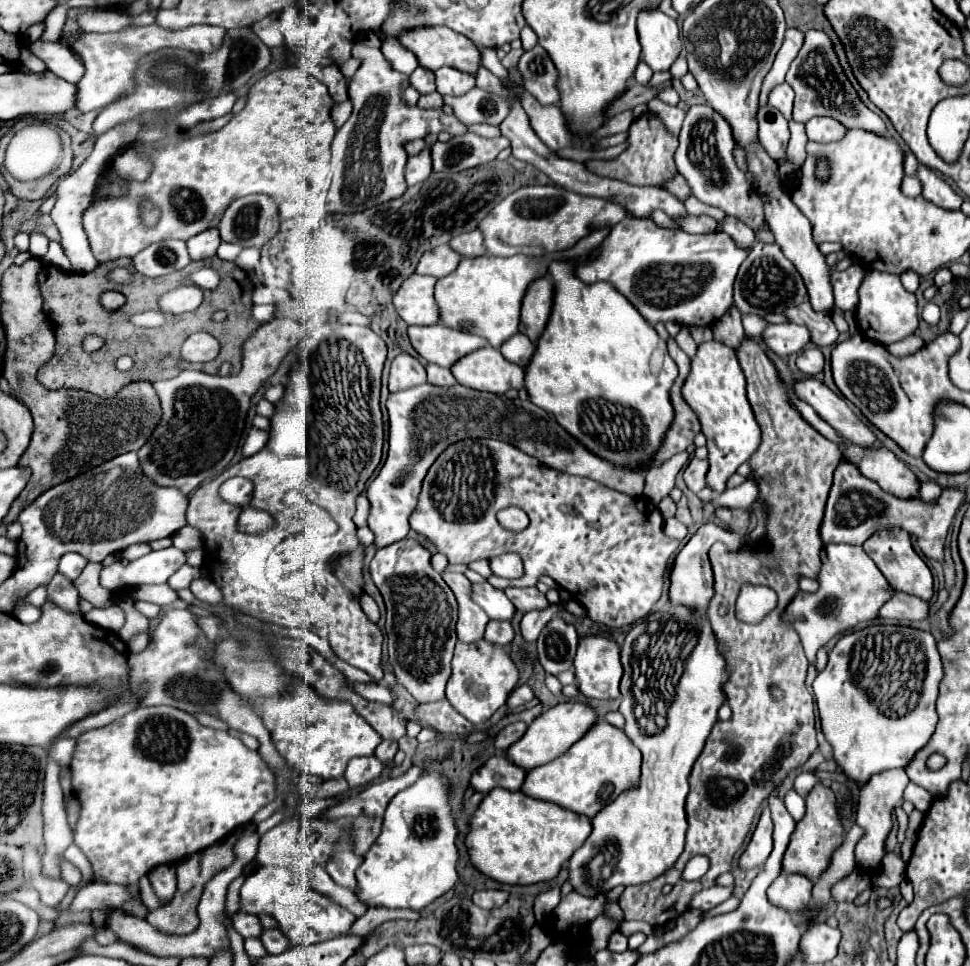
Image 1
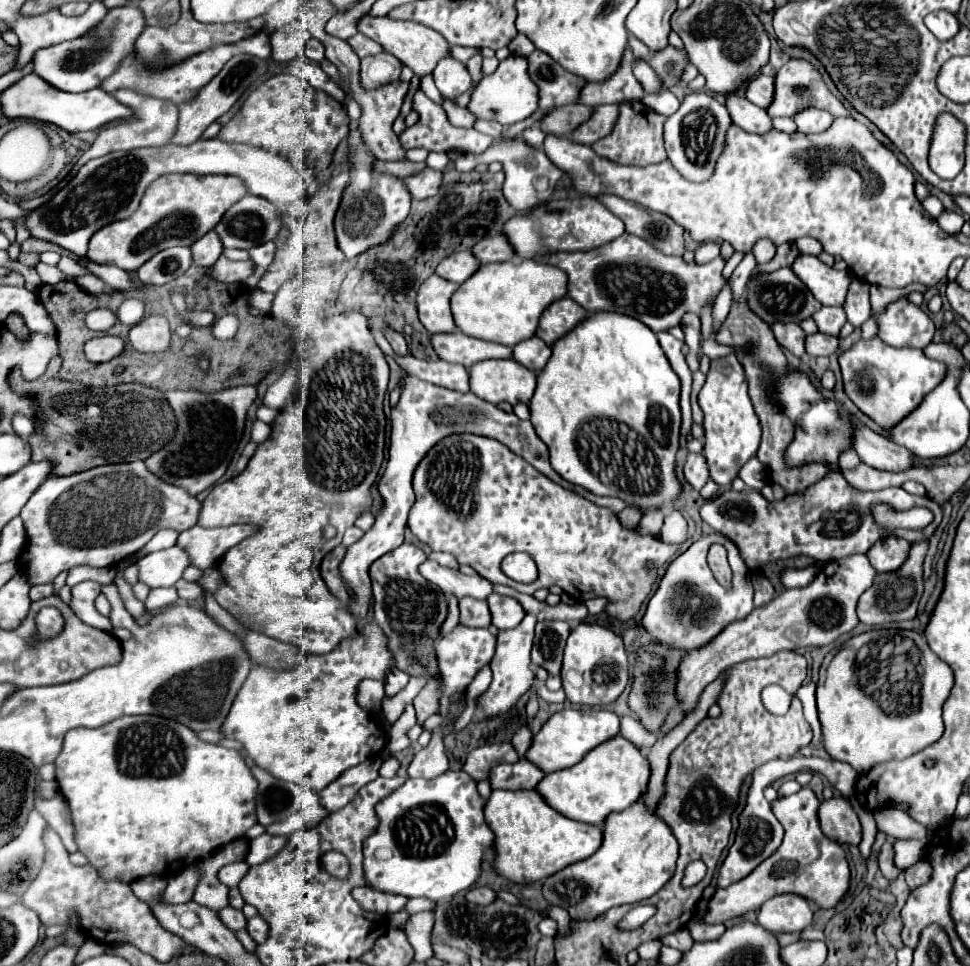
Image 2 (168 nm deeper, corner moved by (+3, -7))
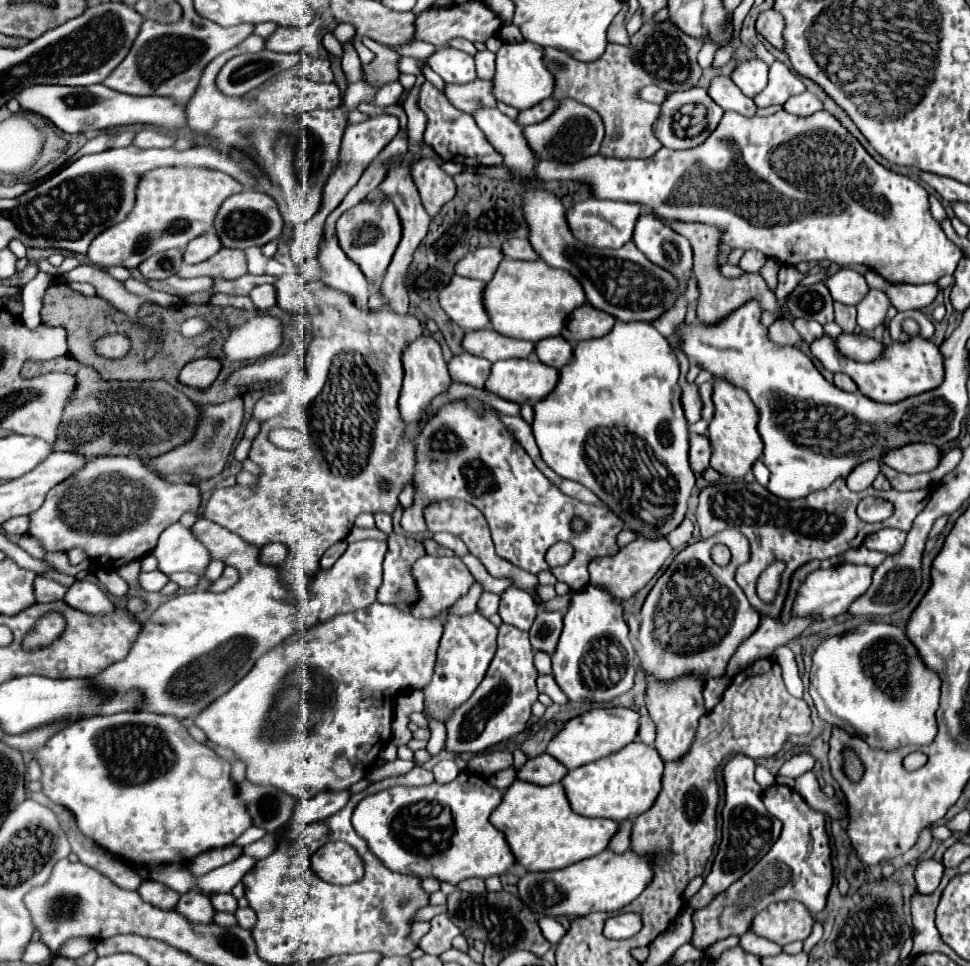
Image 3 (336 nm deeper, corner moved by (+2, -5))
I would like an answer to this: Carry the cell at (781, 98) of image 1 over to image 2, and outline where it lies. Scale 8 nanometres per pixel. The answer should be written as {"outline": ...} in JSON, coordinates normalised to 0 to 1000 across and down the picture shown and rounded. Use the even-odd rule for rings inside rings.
{"outline":[[[781,77],[775,83],[771,83],[767,99],[779,110],[792,112],[792,106],[796,106],[796,89],[798,89],[798,81]]]}

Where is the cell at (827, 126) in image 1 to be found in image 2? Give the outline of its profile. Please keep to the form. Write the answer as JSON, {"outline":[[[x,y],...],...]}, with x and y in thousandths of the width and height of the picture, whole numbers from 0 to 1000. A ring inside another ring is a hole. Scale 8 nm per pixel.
{"outline":[[[833,110],[833,112],[829,112],[829,114],[825,114],[825,116],[819,118],[819,126],[821,126],[821,130],[823,130],[825,137],[839,139],[839,137],[852,135],[860,126],[860,120],[854,118],[847,112]]]}

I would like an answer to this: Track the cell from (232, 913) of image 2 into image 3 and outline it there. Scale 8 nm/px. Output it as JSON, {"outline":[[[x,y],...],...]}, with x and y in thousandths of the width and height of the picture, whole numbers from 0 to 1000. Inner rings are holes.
{"outline":[[[224,925],[218,930],[218,936],[222,942],[226,944],[236,944],[240,946],[244,942],[244,932],[238,928],[238,925]]]}

